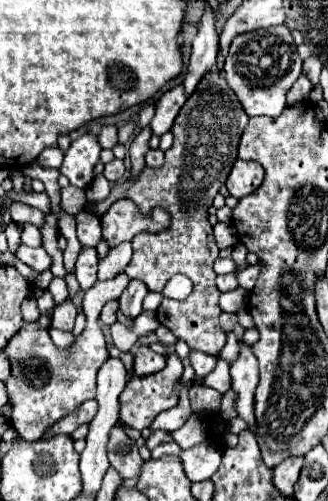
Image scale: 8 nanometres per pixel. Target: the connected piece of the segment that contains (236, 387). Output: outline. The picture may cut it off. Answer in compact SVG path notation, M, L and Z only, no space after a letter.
M241 341L239 359L231 365L231 389L235 391L235 407L237 415L249 425L255 433L255 413L253 413L253 395L259 381L257 373L257 359L251 353L251 347Z

